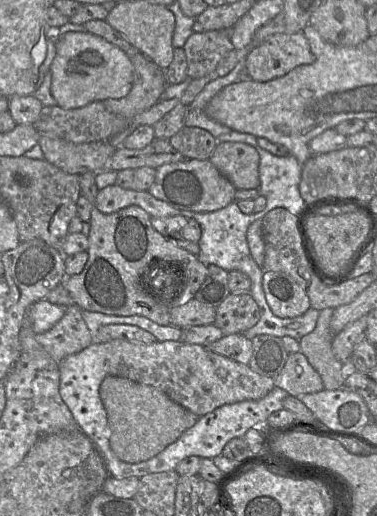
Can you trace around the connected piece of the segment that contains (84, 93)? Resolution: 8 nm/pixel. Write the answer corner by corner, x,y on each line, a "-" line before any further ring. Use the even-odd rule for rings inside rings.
68,32
55,41
56,56
51,64
51,94
62,109
84,107
94,101
125,97
133,85
133,64
129,56
116,45
105,39
83,32

